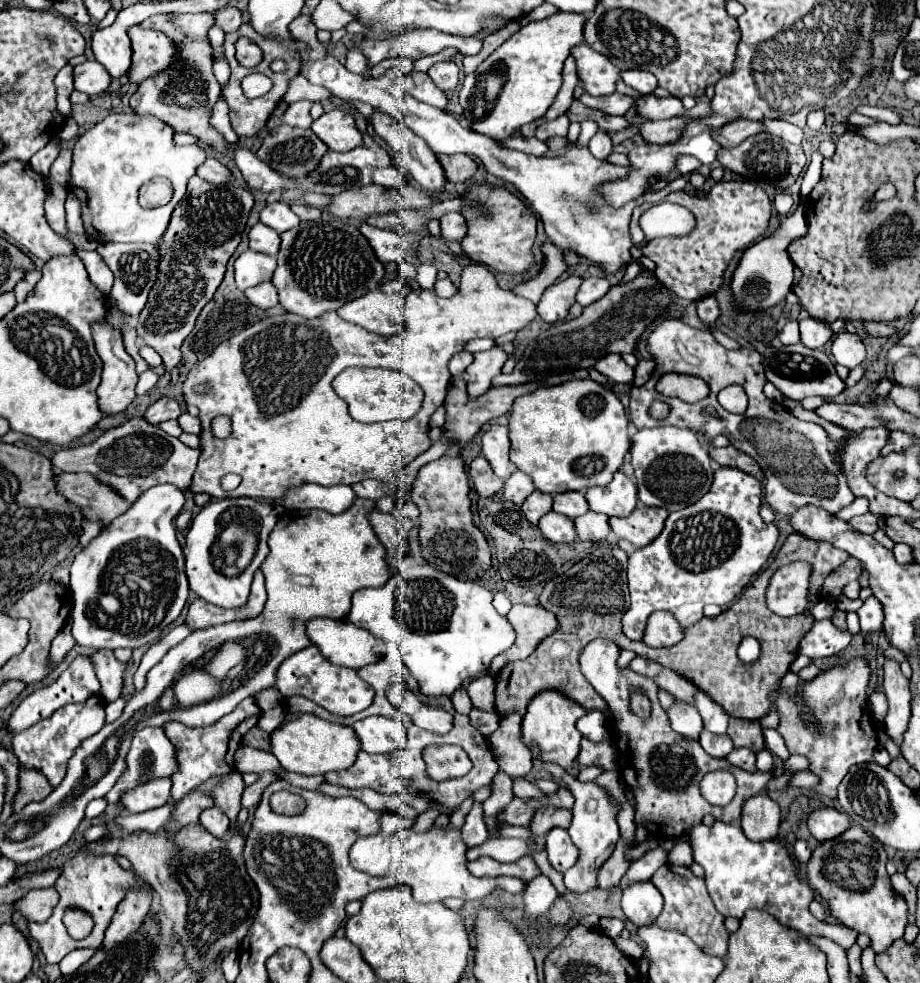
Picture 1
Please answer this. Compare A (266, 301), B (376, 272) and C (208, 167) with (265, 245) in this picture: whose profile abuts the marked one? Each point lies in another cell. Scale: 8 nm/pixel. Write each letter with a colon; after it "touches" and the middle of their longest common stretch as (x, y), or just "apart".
A: apart
B: touches (279, 245)
C: apart

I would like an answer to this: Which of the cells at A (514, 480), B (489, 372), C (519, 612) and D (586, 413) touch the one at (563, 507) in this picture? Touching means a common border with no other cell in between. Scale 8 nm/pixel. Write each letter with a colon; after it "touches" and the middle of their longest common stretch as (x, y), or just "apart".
A: apart
B: apart
C: apart
D: touches (567, 491)

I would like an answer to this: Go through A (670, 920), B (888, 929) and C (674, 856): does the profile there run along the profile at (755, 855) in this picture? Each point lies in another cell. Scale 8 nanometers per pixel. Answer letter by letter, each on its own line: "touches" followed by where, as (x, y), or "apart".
A: touches (712, 900)
B: touches (809, 886)
C: touches (690, 848)

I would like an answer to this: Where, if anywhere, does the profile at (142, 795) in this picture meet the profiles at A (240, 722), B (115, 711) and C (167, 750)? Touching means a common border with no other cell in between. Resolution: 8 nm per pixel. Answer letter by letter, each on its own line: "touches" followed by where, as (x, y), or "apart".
A: touches (170, 789)
B: apart
C: touches (141, 782)

